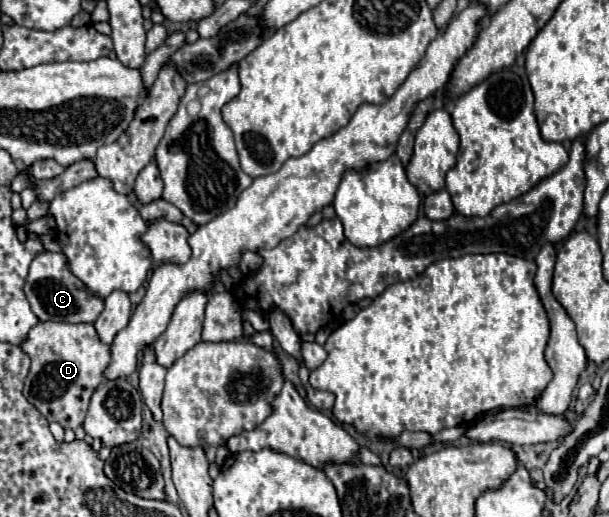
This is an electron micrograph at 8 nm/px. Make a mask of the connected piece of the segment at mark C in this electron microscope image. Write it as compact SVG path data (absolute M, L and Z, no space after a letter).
M39 252L31 266L29 266L29 274L23 286L23 292L31 304L33 314L41 320L59 320L59 322L95 322L95 318L101 314L103 308L103 300L93 300L93 296L89 296L89 292L85 292L85 284L81 284L81 280L77 280L67 268L65 268L65 256L61 256L61 252Z

